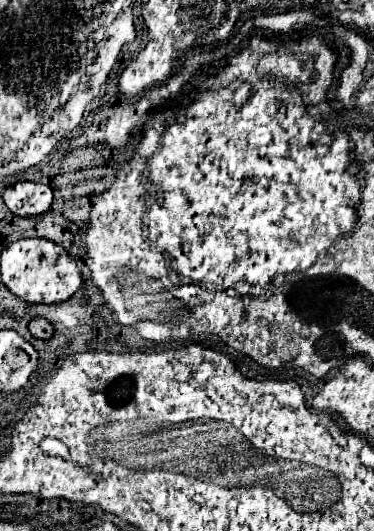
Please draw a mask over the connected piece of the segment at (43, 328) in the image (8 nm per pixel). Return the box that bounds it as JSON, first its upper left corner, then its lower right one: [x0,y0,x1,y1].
[29,318,53,340]

